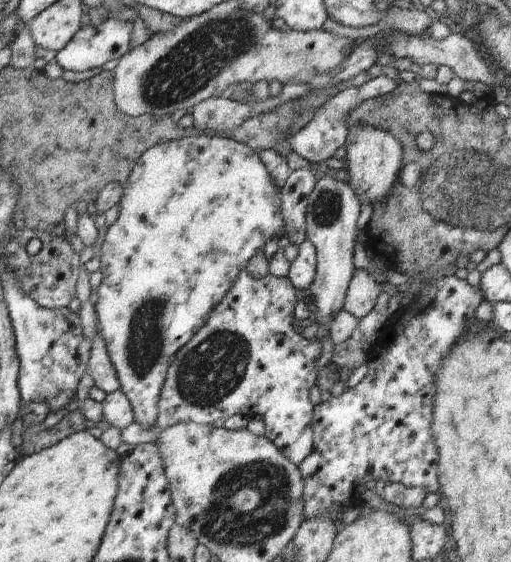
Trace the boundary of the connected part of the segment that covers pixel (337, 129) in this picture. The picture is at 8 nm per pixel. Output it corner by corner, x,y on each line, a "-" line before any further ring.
381,75
375,79
367,80
360,86
349,86
333,97
331,96
321,108
315,110
313,119
305,127
290,136
291,150
304,157
311,164
319,164
329,157
339,156
343,145
345,145
345,139
347,139
347,123
351,111
355,111
361,103
368,99
393,92
397,86
398,84
393,79

